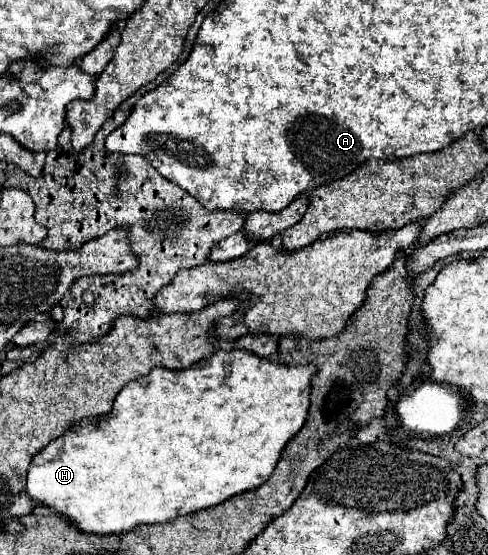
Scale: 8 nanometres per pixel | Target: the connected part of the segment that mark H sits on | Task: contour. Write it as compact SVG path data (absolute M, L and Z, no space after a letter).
M217 349L209 359L203 359L189 369L173 371L165 367L153 367L149 375L127 383L119 395L115 397L115 405L111 413L101 415L97 419L83 419L77 421L73 427L69 427L59 439L53 439L47 447L35 453L31 459L29 471L27 471L27 495L31 501L37 501L43 507L53 509L57 515L65 517L71 527L75 527L81 533L89 535L109 535L109 533L127 533L133 531L139 525L153 525L153 523L167 523L179 515L195 513L199 509L207 509L211 505L223 503L227 497L233 497L237 493L257 489L263 485L269 475L273 473L281 451L285 443L303 427L307 409L309 409L309 391L311 391L311 375L315 373L315 365L279 365L277 361L261 359L245 349L233 349L223 351Z

